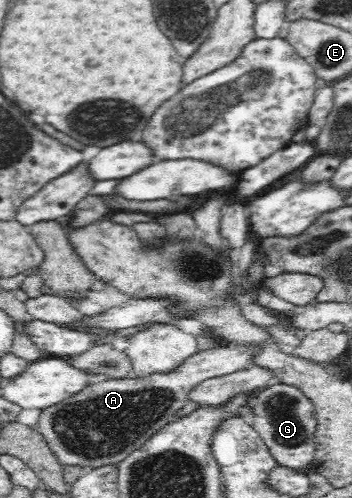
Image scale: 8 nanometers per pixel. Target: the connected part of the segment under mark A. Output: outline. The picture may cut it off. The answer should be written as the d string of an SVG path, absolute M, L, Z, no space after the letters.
M223 344L219 348L199 350L173 372L135 378L98 378L64 402L43 409L36 430L62 467L87 467L90 471L105 465L116 466L167 422L175 420L175 413L185 407L189 394L202 381L245 370L259 351L259 346Z

